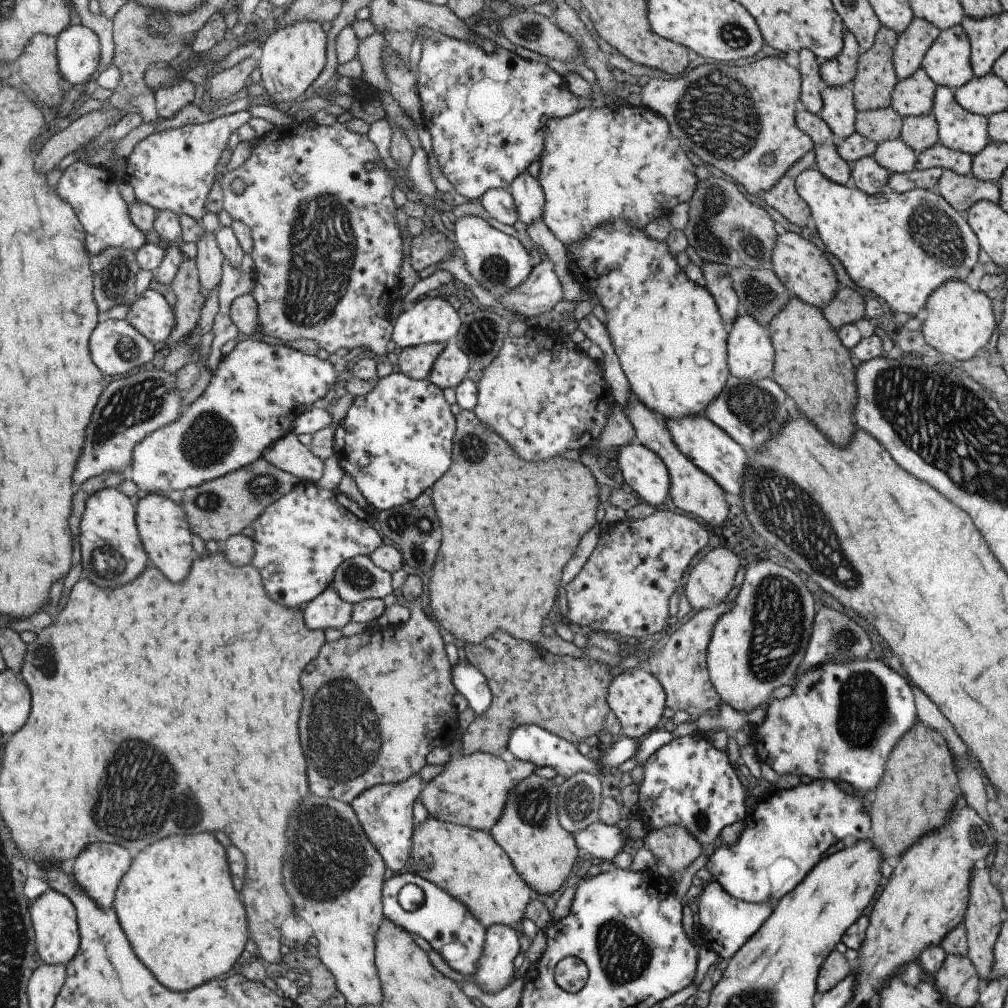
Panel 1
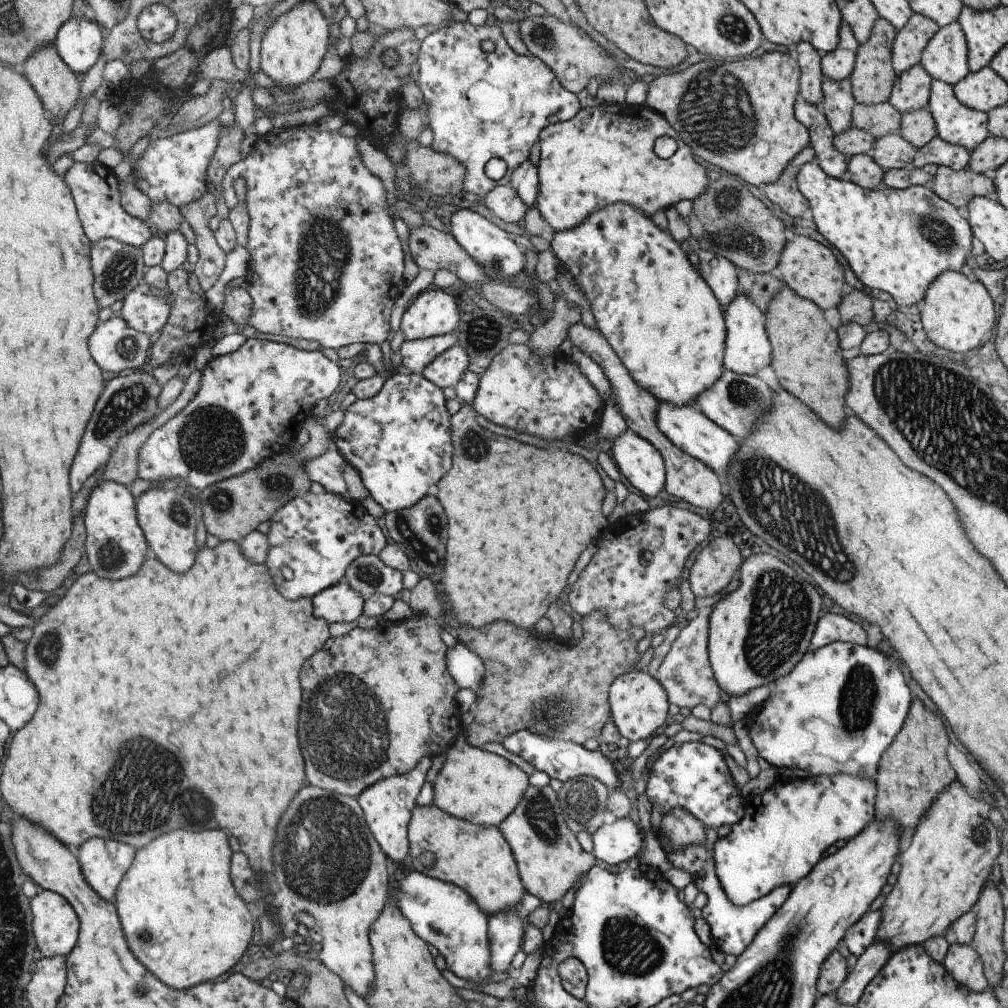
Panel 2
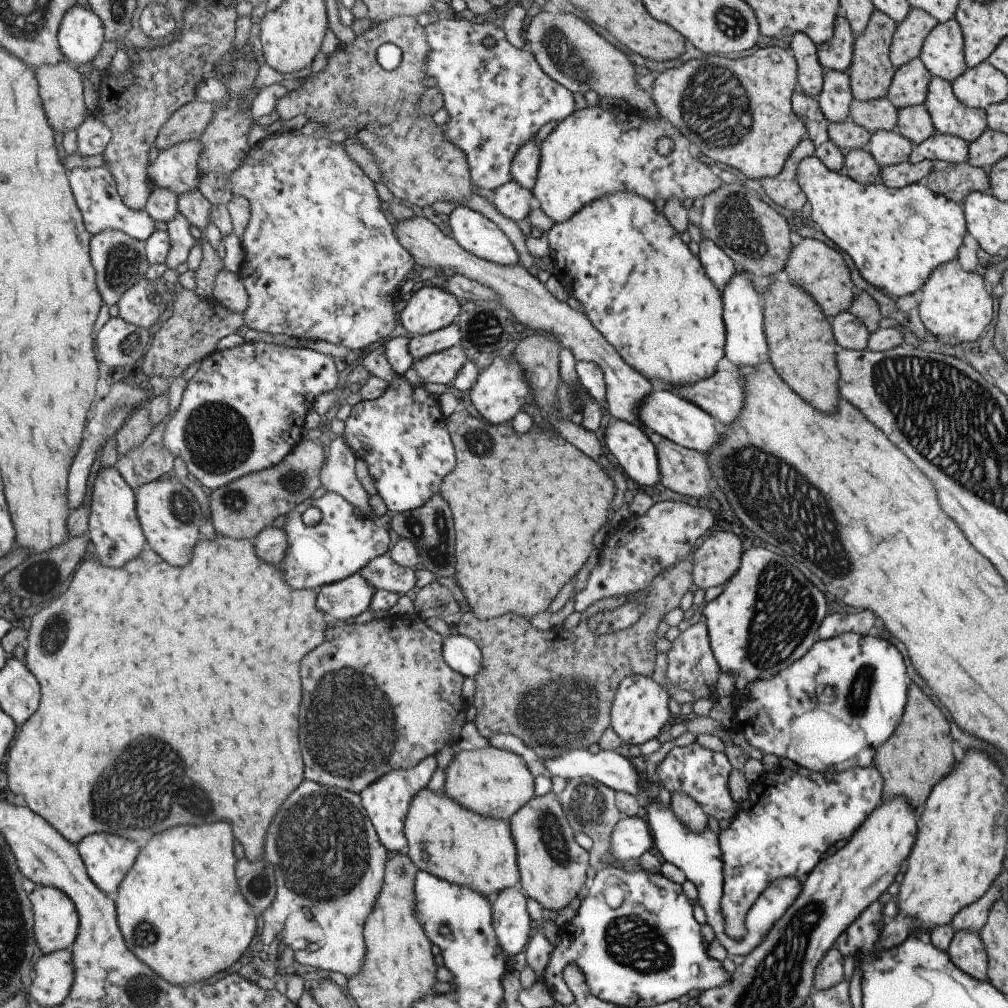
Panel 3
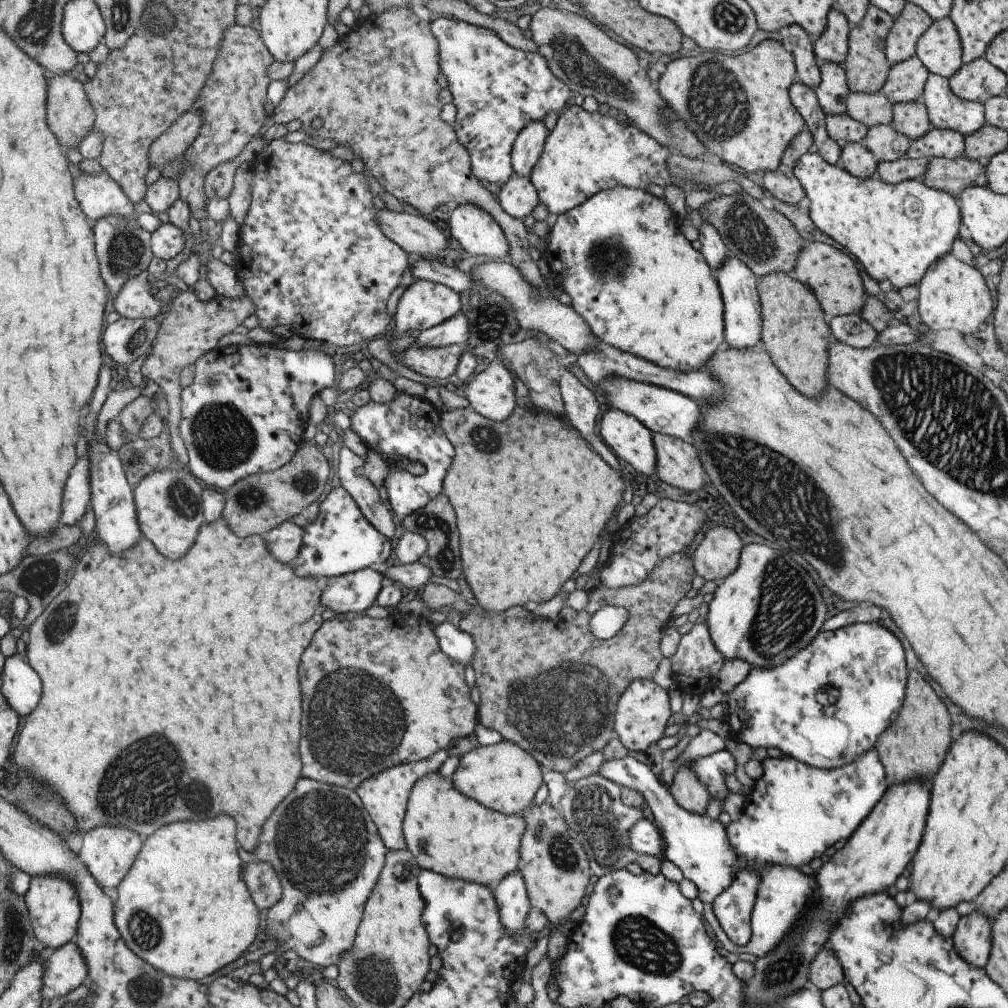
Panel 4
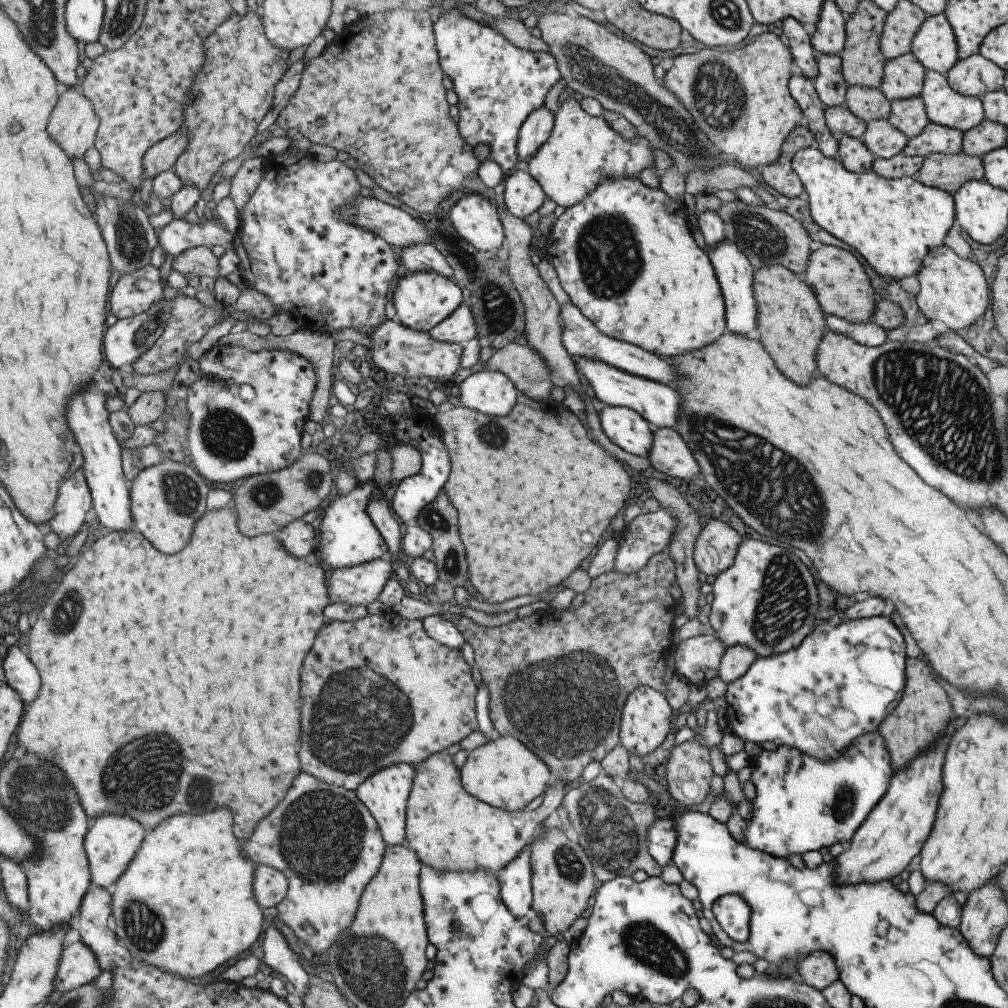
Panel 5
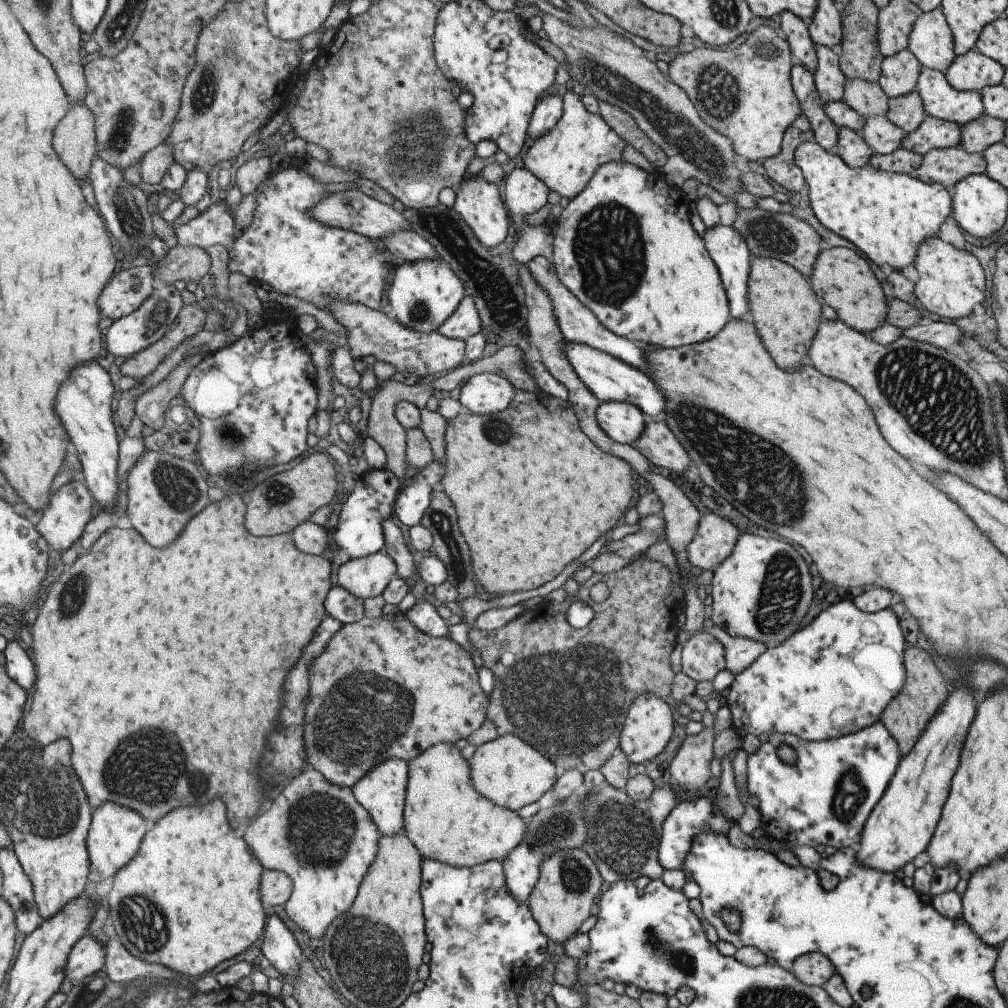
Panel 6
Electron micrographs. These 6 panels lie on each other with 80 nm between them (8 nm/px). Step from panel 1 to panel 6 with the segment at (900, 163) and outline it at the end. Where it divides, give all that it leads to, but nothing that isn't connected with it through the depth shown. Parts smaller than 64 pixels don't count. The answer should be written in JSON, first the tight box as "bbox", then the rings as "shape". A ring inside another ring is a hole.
{"bbox":[860,114,904,155],"shape":[[[883,114],[865,118],[860,135],[873,153],[886,155],[900,146],[904,132]]]}

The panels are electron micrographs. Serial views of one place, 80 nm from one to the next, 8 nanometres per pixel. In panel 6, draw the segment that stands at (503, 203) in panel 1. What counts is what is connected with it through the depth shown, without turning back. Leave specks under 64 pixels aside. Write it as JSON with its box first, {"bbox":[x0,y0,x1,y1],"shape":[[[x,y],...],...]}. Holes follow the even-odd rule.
{"bbox":[504,167,550,219],"shape":[[[525,167],[513,169],[504,181],[504,206],[516,219],[537,212],[547,202],[550,190]]]}

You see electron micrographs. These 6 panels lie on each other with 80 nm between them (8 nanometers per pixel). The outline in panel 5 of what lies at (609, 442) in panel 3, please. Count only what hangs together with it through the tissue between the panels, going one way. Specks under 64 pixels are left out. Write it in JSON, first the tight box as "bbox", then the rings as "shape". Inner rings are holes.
{"bbox":[598,405,653,458],"shape":[[[605,405],[600,410],[598,421],[605,436],[616,447],[645,458],[650,453],[653,429],[634,410]]]}

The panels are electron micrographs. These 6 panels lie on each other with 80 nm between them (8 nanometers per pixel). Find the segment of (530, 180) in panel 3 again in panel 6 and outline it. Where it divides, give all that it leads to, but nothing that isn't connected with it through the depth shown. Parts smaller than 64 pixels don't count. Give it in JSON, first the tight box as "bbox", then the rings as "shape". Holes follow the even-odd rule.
{"bbox":[526,93,562,141],"shape":[[[557,93],[545,94],[534,106],[526,136],[530,136],[534,141],[538,136],[553,128],[561,115],[562,96]]]}

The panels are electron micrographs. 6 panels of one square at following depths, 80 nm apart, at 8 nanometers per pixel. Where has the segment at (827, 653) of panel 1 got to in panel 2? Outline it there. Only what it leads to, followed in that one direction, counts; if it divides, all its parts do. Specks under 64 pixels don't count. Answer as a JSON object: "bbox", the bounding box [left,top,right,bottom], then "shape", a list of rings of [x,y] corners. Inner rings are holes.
{"bbox":[808,613,867,650],"shape":[[[825,613],[817,622],[817,628],[815,628],[815,634],[811,638],[811,646],[808,646],[808,650],[815,650],[815,648],[825,646],[829,642],[835,642],[839,638],[849,640],[849,642],[857,642],[857,644],[867,642],[865,630],[861,628],[859,622],[853,622],[843,614]]]}

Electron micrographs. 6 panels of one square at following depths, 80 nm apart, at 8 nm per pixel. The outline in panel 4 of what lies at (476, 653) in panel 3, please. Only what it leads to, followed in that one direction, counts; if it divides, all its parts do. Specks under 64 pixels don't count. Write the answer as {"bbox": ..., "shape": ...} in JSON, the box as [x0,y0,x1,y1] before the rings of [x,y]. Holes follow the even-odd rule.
{"bbox":[430,621,474,666],"shape":[[[447,621],[430,627],[443,654],[455,659],[463,666],[468,662],[471,664],[474,644],[472,638],[467,633],[454,628]]]}

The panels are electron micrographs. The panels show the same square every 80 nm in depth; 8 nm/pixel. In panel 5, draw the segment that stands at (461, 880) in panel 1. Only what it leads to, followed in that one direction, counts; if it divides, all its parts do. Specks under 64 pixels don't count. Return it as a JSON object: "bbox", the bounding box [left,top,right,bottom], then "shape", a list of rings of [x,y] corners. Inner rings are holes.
{"bbox":[404,750,583,876],"shape":[[[444,750],[434,752],[415,765],[414,777],[406,800],[404,841],[409,848],[413,849],[423,865],[440,871],[471,872],[483,869],[497,876],[500,868],[503,868],[519,851],[532,842],[532,837],[536,834],[541,822],[554,817],[555,809],[561,808],[566,792],[579,782],[583,780],[581,778],[575,781],[551,780],[541,804],[535,810],[504,811],[467,794],[460,783],[460,770],[454,765],[452,756]]]}

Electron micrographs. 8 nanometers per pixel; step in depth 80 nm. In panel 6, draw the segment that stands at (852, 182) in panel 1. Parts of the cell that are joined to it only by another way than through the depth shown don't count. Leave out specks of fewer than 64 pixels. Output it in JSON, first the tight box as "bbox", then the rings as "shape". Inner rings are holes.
{"bbox":[834,126,873,168],"shape":[[[846,126],[837,128],[837,131],[838,135],[834,144],[836,155],[849,168],[859,168],[867,163],[873,152],[863,137]]]}

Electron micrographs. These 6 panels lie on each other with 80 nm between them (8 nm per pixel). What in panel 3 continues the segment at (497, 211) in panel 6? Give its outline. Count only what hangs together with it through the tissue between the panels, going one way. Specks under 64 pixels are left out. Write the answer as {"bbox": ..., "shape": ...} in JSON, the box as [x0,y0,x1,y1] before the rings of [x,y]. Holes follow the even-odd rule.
{"bbox":[448,205,517,265],"shape":[[[457,205],[448,214],[454,241],[468,253],[500,265],[515,265],[517,255],[509,239],[486,216]]]}

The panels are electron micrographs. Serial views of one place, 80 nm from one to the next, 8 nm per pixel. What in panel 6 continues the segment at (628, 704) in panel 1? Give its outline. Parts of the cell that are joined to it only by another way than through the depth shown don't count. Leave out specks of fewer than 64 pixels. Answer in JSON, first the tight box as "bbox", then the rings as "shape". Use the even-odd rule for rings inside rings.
{"bbox":[618,692,674,764],"shape":[[[649,692],[636,696],[626,712],[618,736],[618,747],[622,750],[628,762],[633,764],[646,762],[649,764],[653,761],[653,758],[665,748],[669,738],[671,738],[674,717],[674,709],[669,701],[661,700]]]}

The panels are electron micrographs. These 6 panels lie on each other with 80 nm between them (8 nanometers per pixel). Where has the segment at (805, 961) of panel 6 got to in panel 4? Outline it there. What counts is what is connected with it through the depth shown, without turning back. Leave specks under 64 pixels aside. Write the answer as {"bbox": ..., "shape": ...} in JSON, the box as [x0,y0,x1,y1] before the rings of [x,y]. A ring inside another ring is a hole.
{"bbox":[806,948,844,991],"shape":[[[821,948],[816,952],[808,964],[806,980],[820,991],[844,982],[842,966],[833,951]]]}

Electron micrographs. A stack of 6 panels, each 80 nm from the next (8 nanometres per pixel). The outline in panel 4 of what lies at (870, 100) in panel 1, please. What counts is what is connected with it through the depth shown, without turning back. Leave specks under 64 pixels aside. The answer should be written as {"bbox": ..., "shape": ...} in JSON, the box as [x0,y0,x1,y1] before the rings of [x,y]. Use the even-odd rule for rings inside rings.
{"bbox":[841,3,893,93],"shape":[[[867,3],[862,19],[849,29],[847,52],[841,66],[844,70],[847,88],[850,91],[874,93],[879,91],[885,82],[891,64],[885,58],[883,43],[893,19],[892,16],[889,16],[874,4]]]}

